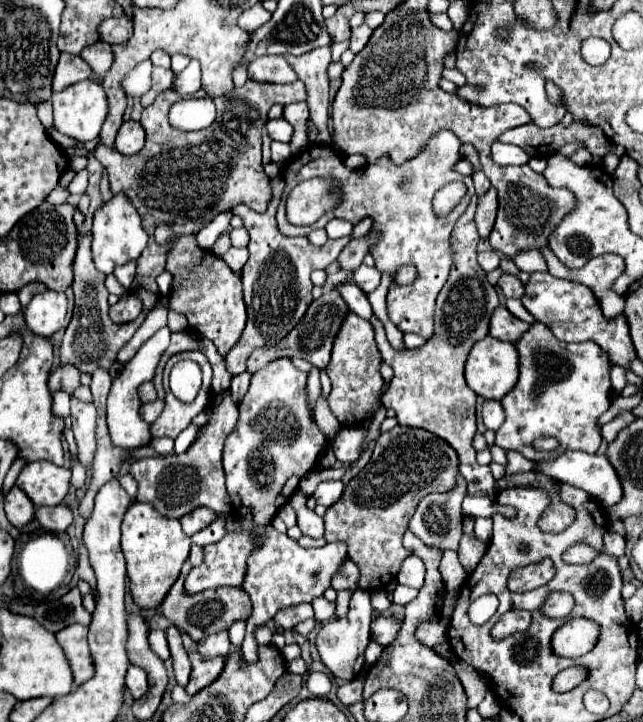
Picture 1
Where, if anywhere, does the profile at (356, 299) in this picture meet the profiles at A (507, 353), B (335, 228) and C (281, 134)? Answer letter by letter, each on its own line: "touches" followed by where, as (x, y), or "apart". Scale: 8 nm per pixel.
A: apart
B: apart
C: apart

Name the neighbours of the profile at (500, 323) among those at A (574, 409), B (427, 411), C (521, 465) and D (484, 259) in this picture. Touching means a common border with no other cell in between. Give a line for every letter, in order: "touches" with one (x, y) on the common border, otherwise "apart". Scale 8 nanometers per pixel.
A: touches (522, 333)
B: touches (490, 317)
C: apart
D: apart

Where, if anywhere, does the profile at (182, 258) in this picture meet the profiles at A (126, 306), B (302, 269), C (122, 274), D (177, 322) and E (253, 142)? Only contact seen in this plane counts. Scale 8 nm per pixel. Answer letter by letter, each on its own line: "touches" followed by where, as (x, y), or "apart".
A: apart
B: touches (246, 315)
C: apart
D: touches (182, 314)
E: touches (167, 256)

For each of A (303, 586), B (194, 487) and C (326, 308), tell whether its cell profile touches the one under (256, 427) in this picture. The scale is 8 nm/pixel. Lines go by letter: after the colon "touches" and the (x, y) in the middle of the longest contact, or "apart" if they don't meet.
A: touches (252, 518)
B: touches (222, 461)
C: touches (269, 362)

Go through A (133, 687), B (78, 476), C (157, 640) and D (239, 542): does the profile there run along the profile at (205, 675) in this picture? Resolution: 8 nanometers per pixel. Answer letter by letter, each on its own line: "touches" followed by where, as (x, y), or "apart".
A: apart
B: apart
C: apart
D: apart

